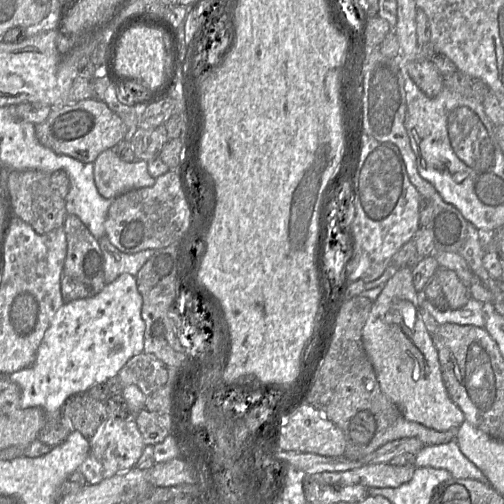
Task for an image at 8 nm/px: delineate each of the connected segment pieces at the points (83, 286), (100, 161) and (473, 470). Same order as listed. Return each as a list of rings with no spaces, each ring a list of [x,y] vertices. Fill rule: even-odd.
[[[67,214],[62,228],[67,239],[67,255],[61,273],[63,301],[68,303],[77,299],[93,297],[107,285],[104,256],[99,242],[76,215]]]
[[[116,146],[98,155],[94,164],[94,182],[99,194],[114,199],[131,190],[151,187],[155,179],[148,172],[148,162],[125,162],[116,152]]]
[[[456,440],[440,445],[424,446],[415,455],[414,466],[445,469],[453,478],[476,479],[491,486],[484,473],[461,452]]]

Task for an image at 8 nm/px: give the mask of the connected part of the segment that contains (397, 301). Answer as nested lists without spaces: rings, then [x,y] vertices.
[[[411,268],[394,270],[372,302],[362,329],[365,353],[382,392],[407,420],[437,431],[458,428],[465,416],[451,400],[444,385],[438,352],[422,319],[419,293],[413,285]]]

